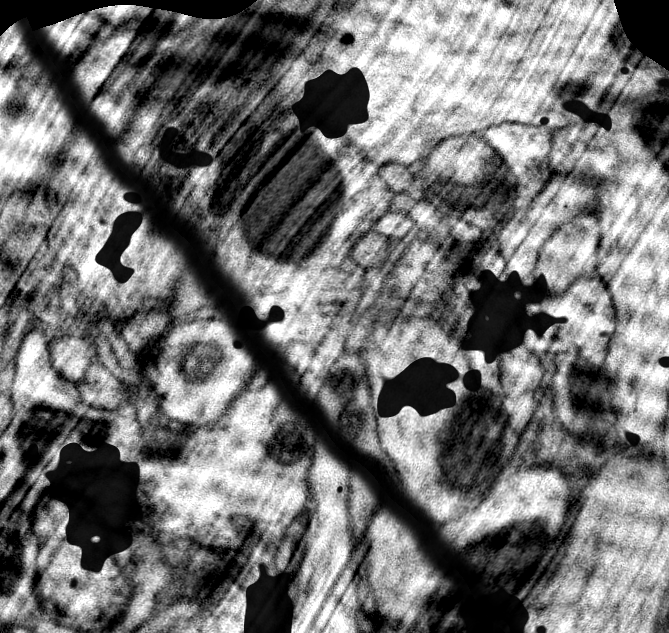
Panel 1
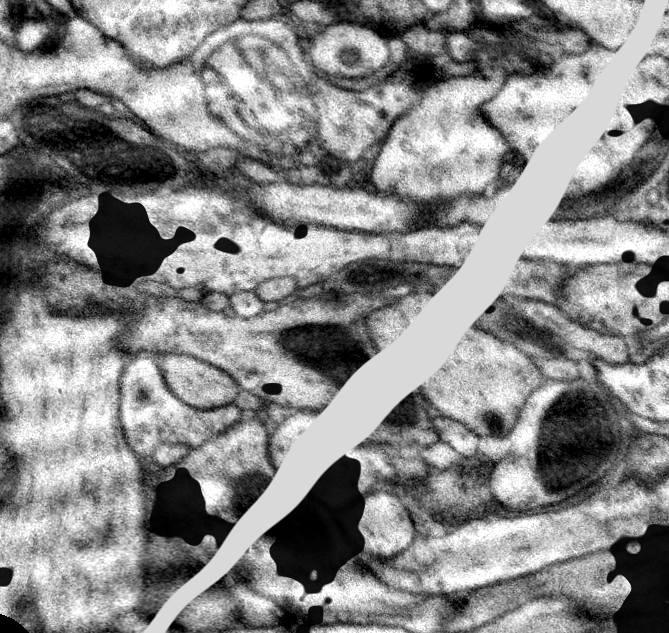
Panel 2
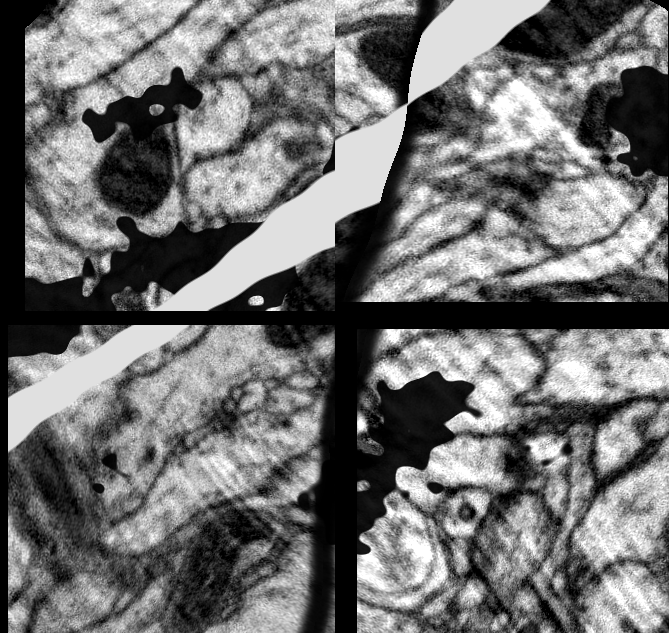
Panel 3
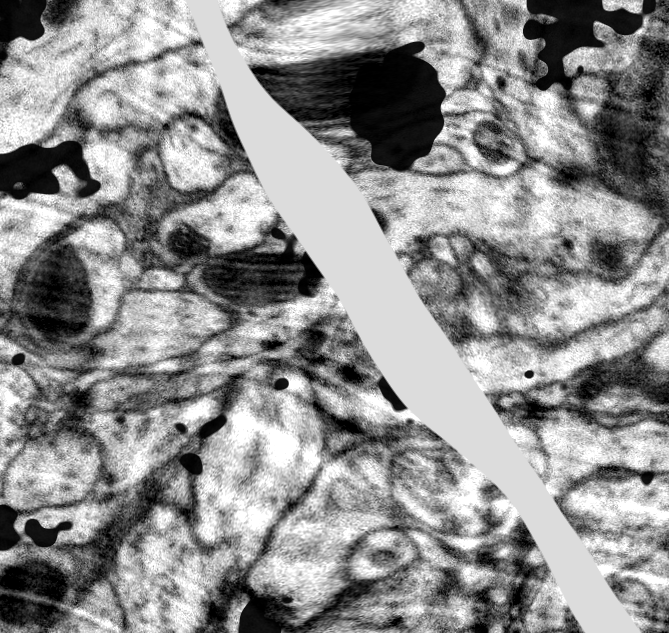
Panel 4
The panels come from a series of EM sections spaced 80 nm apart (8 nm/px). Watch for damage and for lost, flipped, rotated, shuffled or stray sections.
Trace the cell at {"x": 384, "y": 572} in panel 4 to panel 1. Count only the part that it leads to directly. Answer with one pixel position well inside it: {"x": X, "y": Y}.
{"x": 199, "y": 371}

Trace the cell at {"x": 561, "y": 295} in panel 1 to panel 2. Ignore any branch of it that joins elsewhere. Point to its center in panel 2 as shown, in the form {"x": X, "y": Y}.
{"x": 382, "y": 524}

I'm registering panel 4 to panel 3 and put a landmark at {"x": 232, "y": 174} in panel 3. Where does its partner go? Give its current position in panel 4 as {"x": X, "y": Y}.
{"x": 228, "y": 207}

